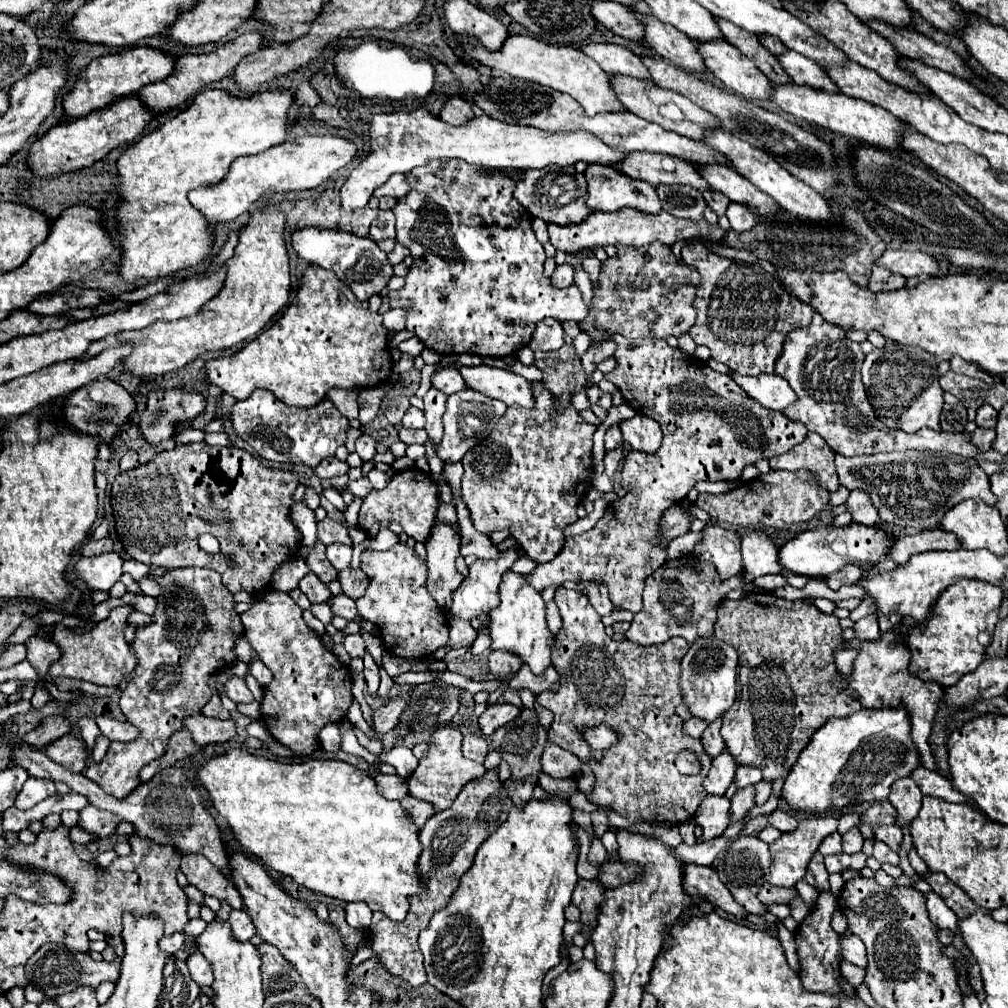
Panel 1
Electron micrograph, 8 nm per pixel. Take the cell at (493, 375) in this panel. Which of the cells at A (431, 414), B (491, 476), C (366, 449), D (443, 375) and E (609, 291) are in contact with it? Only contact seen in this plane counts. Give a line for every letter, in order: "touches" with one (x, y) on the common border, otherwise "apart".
A: apart
B: touches (533, 399)
C: apart
D: touches (462, 378)
E: apart

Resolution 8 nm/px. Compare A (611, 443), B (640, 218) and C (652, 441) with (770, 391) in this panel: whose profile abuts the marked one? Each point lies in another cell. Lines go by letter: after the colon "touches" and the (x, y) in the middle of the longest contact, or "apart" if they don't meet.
A: apart
B: apart
C: apart

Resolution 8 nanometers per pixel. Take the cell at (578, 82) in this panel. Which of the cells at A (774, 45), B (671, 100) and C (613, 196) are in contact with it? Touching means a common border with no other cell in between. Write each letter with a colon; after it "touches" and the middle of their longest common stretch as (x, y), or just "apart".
A: apart
B: touches (615, 92)
C: apart

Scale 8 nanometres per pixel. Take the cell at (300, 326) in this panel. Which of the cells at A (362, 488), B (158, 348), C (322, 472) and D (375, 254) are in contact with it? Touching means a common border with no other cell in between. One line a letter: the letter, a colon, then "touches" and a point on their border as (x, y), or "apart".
A: apart
B: touches (251, 339)
C: apart
D: touches (339, 280)

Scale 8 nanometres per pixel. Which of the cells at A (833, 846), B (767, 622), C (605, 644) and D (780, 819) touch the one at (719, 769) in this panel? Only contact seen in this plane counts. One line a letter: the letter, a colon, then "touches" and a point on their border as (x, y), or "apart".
A: apart
B: touches (732, 755)
C: touches (706, 776)
D: apart

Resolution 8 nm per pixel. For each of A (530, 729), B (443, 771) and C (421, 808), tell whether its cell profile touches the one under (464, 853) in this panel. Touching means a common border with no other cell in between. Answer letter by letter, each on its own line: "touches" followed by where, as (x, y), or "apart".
A: touches (508, 793)
B: touches (461, 791)
C: touches (427, 820)

